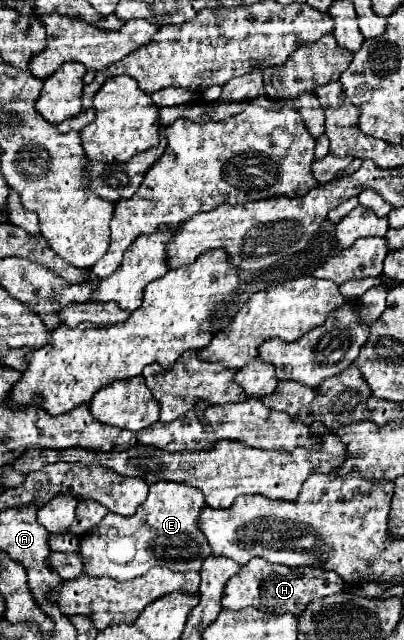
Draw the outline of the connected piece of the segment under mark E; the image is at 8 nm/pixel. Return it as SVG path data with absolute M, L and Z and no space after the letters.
M157 482L149 486L149 496L147 500L137 508L137 512L129 518L119 516L119 514L107 514L99 524L93 526L87 534L81 536L79 542L79 556L83 558L85 572L89 576L109 576L115 580L133 580L135 576L143 576L149 572L153 566L169 568L175 572L189 572L189 570L199 570L203 560L211 556L211 548L199 532L197 518L199 512L205 504L203 494L197 488L185 486L185 484L175 484L175 482Z

